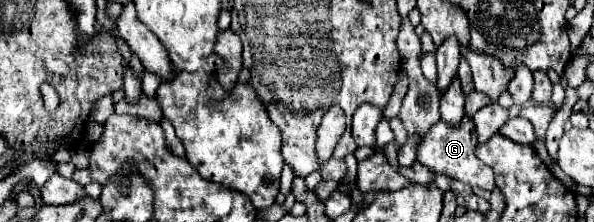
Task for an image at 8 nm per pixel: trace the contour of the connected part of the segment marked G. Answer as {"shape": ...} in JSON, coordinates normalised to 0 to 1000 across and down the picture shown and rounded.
{"shape":[[[783,523],[779,550],[769,577],[759,577],[749,550],[736,550],[726,577],[726,595],[709,622],[702,721],[712,748],[719,748],[729,775],[729,793],[749,784],[759,811],[773,811],[773,820],[790,829],[790,838],[806,838],[806,847],[816,847],[816,856],[830,856],[833,847],[830,766],[800,703],[800,658],[803,658],[800,568],[796,568],[790,523]]]}

